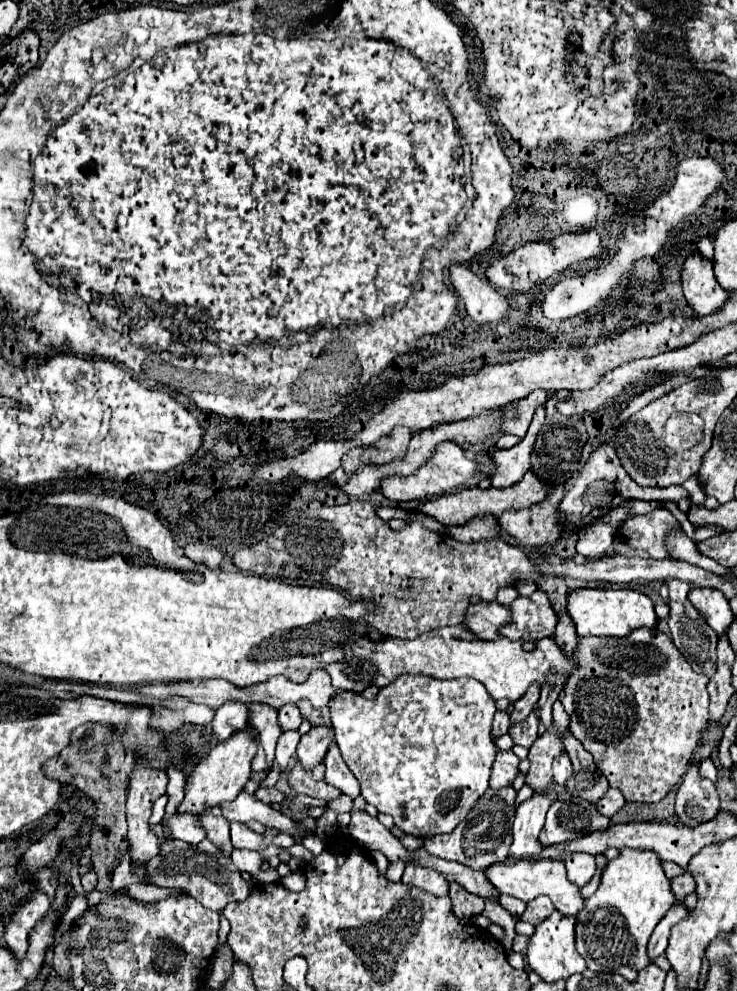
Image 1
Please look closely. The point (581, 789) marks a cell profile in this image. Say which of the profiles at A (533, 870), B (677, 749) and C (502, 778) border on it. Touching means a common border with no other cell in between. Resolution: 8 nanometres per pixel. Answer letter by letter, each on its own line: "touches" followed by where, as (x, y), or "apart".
A: apart
B: touches (592, 757)
C: apart

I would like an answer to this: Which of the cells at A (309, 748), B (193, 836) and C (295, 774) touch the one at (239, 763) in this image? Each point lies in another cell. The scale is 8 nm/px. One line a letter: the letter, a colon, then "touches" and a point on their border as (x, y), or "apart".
A: apart
B: touches (187, 812)
C: apart

